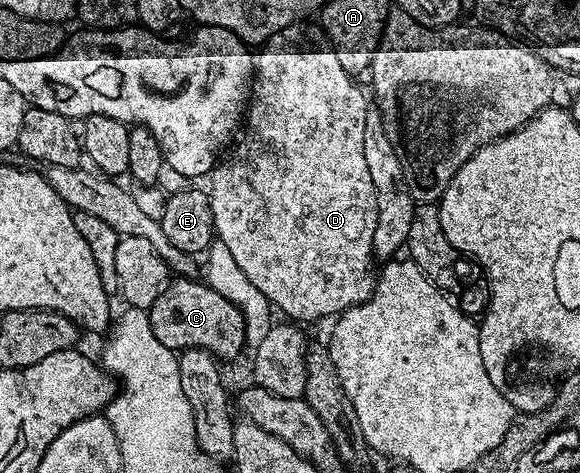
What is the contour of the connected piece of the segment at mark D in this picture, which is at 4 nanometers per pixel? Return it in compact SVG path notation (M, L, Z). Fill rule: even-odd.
M296 21L290 23L285 29L281 29L272 37L262 44L261 50L255 55L255 73L253 76L253 86L251 94L249 96L249 106L245 111L245 126L242 128L243 140L239 144L234 144L235 152L222 161L216 162L215 167L211 170L209 176L209 194L211 197L211 208L213 209L213 221L215 222L215 234L217 239L223 242L230 253L233 253L234 260L237 261L238 268L245 273L246 277L249 277L249 281L253 283L265 295L268 301L271 303L272 308L284 311L286 318L291 321L298 321L300 324L311 323L314 319L327 319L332 317L338 317L343 312L355 307L358 303L363 303L370 295L375 291L375 281L377 278L376 268L371 268L373 264L373 229L377 229L377 201L375 200L375 190L373 189L373 177L369 177L369 165L365 165L365 117L369 110L369 99L363 96L363 91L358 87L356 80L345 69L341 69L341 61L337 61L337 53L331 47L331 44L327 42L327 34L323 31L322 26L318 22L315 23L303 23L304 21Z

